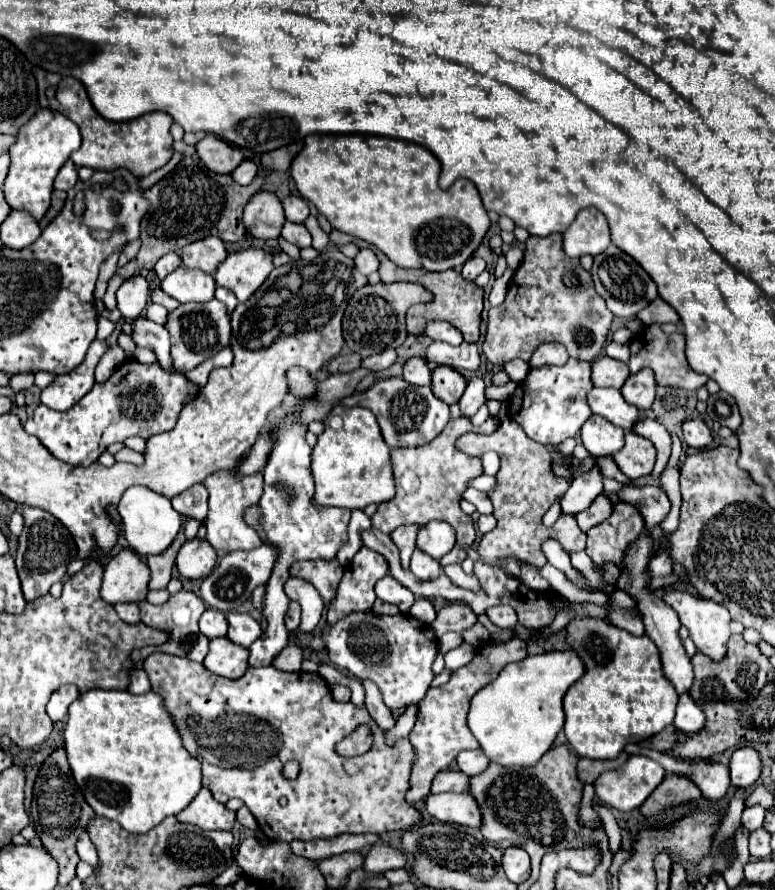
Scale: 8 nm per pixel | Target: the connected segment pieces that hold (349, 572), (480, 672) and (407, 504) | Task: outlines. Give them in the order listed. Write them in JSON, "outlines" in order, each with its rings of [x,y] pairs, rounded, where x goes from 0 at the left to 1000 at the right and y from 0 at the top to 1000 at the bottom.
{"outlines":[[[[472,613],[465,616],[465,620],[444,640],[444,649],[434,663],[428,679],[423,679],[421,683],[423,701],[436,699],[444,690],[457,685],[477,685],[485,674],[483,656],[498,645],[498,627]]],[[[668,715],[658,717],[655,721],[648,721],[648,724],[617,726],[612,739],[601,748],[583,755],[583,760],[575,769],[570,769],[565,773],[555,773],[552,780],[539,789],[537,813],[529,822],[529,834],[537,840],[537,856],[534,856],[534,863],[532,863],[529,888],[526,888],[526,899],[529,901],[539,901],[539,899],[545,899],[555,892],[557,874],[568,865],[578,863],[581,856],[591,849],[591,845],[617,840],[614,829],[609,827],[606,818],[601,816],[601,802],[604,802],[606,787],[617,775],[630,771],[645,757],[645,753],[653,746],[676,742],[681,737],[679,726],[681,724]]],[[[594,467],[588,472],[581,472],[578,479],[570,483],[570,488],[565,488],[557,497],[552,497],[552,501],[506,506],[506,521],[508,521],[508,537],[511,537],[514,553],[508,562],[488,569],[488,573],[480,580],[483,591],[493,593],[495,600],[503,600],[508,593],[519,589],[537,589],[539,593],[545,593],[555,584],[573,584],[588,596],[591,607],[586,616],[569,627],[568,634],[570,638],[578,634],[594,634],[601,627],[600,616],[609,613],[615,603],[614,589],[609,580],[594,573],[594,562],[606,539],[622,535],[622,517],[588,506],[588,494],[601,485],[635,488],[640,481],[643,481],[643,472],[637,467],[630,467],[627,474],[619,479],[612,479],[606,470]]]]}

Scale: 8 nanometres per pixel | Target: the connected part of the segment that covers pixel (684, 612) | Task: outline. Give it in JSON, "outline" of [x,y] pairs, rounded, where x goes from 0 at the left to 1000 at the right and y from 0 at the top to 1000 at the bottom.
{"outline":[[[862,665],[857,670],[857,674],[859,674],[862,681],[867,681],[872,685],[872,690],[877,694],[877,701],[888,706],[893,721],[898,724],[898,728],[906,735],[916,737],[924,744],[929,739],[934,739],[937,724],[939,724],[939,717],[942,717],[945,710],[942,710],[942,690],[932,679],[924,679],[924,676],[911,674],[911,672],[895,672],[888,665]]]}

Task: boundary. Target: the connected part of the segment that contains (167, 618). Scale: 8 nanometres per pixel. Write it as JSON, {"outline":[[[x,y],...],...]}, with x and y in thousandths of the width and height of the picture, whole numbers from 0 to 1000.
{"outline":[[[230,665],[225,670],[217,672],[214,679],[209,681],[196,681],[194,676],[181,676],[181,692],[183,692],[183,699],[188,703],[196,703],[196,706],[206,706],[206,708],[214,708],[219,710],[222,719],[217,724],[209,724],[209,726],[188,726],[188,728],[181,728],[181,730],[173,730],[170,733],[170,742],[173,744],[186,744],[196,733],[217,733],[217,735],[225,735],[225,737],[235,737],[235,739],[243,739],[243,742],[250,742],[250,744],[263,744],[266,735],[268,735],[268,717],[263,712],[258,712],[255,708],[255,694],[261,692],[261,688],[266,685],[263,676],[248,667],[248,665]]]}

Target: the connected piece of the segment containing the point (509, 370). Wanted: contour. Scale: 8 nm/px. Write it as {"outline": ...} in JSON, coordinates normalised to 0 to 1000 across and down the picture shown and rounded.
{"outline":[[[661,404],[661,407],[650,409],[650,416],[661,429],[674,429],[679,425],[679,420],[684,418],[684,409],[676,404]]]}

